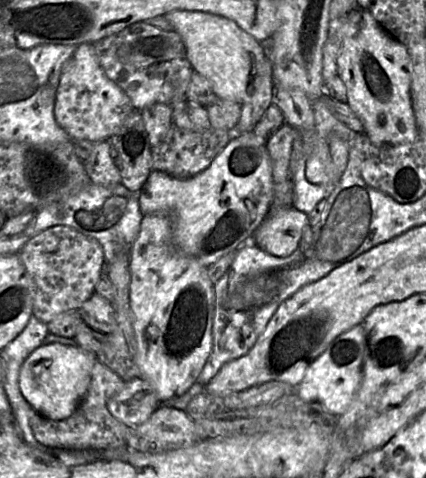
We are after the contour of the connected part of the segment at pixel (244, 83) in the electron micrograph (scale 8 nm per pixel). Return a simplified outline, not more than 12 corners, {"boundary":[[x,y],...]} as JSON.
{"boundary":[[202,11],[165,16],[193,70],[241,105],[272,74],[263,43]]}

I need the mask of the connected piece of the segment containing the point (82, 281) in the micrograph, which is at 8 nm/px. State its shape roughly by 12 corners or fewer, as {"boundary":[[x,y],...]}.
{"boundary":[[68,226],[18,254],[46,324],[76,312],[104,270],[100,245]]}

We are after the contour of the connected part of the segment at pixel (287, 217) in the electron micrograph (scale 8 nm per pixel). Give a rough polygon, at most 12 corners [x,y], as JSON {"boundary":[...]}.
{"boundary":[[272,208],[252,236],[285,258],[299,248],[308,215]]}

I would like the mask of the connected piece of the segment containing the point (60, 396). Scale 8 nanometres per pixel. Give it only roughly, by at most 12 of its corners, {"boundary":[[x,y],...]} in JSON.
{"boundary":[[41,345],[23,362],[20,392],[40,415],[70,417],[97,357]]}

